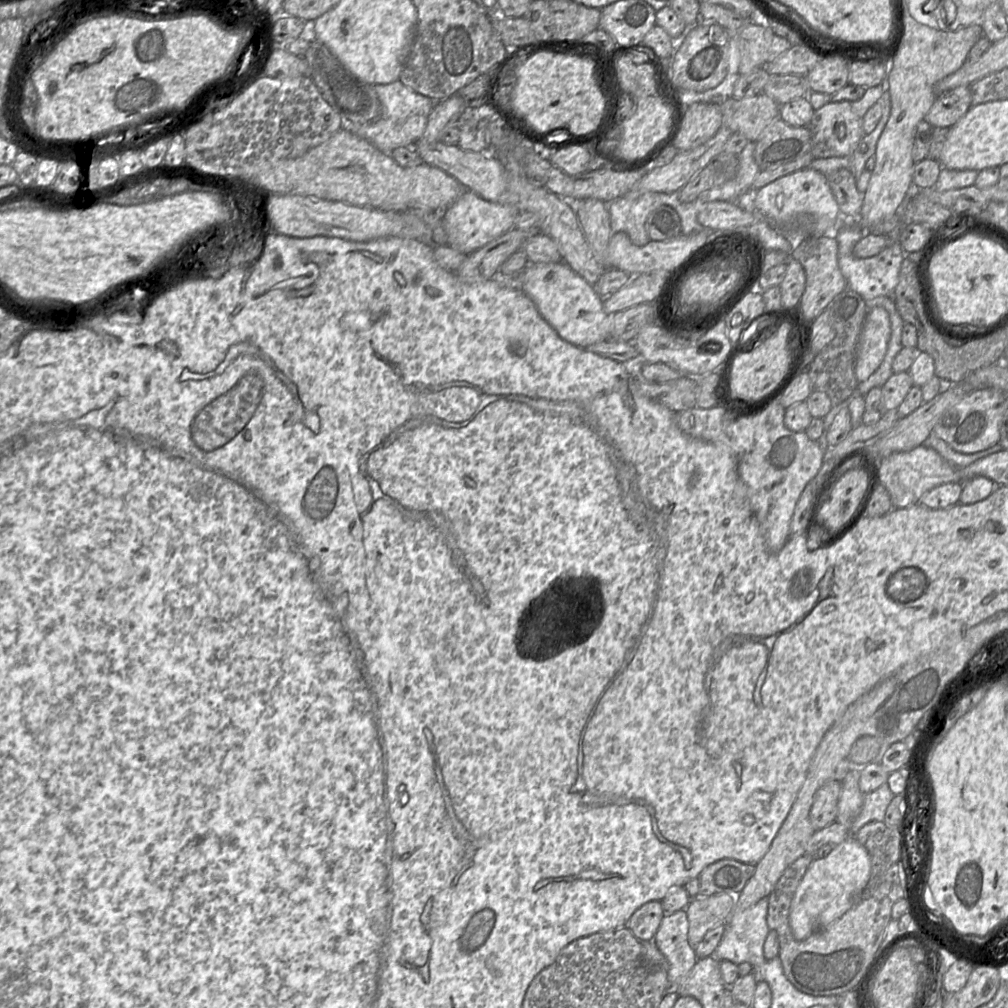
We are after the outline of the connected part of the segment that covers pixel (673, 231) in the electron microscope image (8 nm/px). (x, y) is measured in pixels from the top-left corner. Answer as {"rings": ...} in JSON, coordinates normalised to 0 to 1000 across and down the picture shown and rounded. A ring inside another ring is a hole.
{"rings":[[[665,204],[648,207],[640,219],[640,227],[646,239],[662,239],[676,233],[676,221],[672,210]]]}

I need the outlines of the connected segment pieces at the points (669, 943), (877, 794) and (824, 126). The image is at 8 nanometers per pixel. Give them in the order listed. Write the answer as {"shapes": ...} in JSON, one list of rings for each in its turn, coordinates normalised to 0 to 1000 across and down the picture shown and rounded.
{"shapes":[[[[680,902],[673,903],[668,907],[659,907],[648,931],[662,953],[664,983],[671,983],[692,952],[683,934],[683,921]]],[[[880,777],[857,789],[857,797],[853,808],[849,811],[843,820],[843,828],[849,826],[858,817],[866,814],[877,814],[878,806],[886,793]]],[[[870,84],[860,87],[855,97],[850,100],[823,100],[814,107],[808,109],[802,124],[805,131],[804,152],[806,155],[808,157],[843,155],[858,134],[855,123],[859,111],[875,94],[876,86]]]]}

